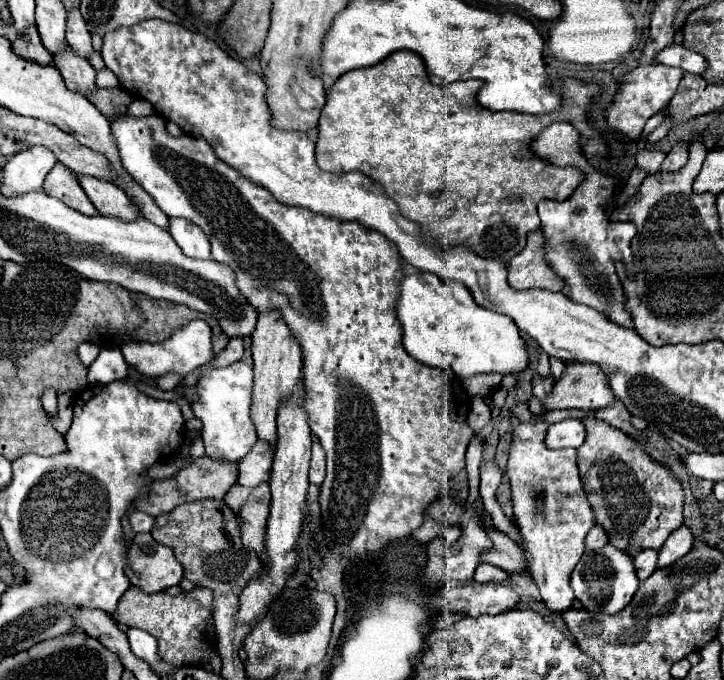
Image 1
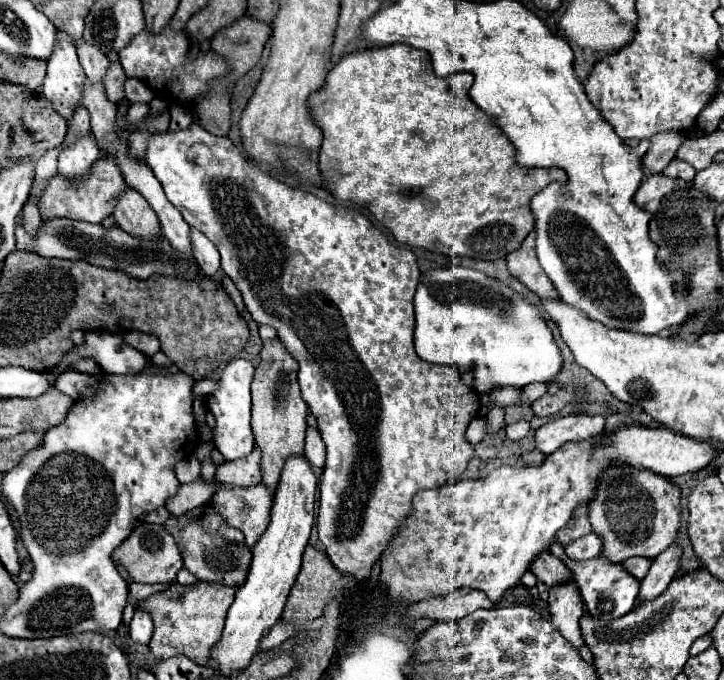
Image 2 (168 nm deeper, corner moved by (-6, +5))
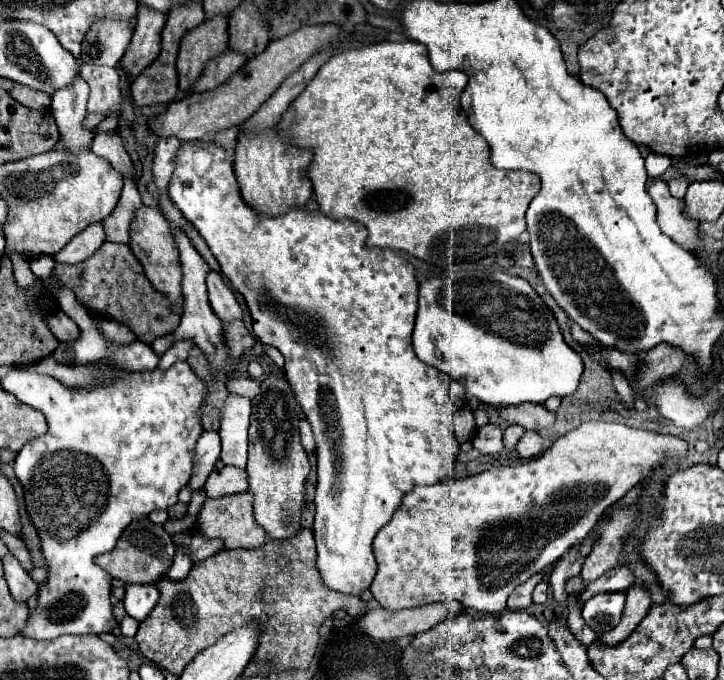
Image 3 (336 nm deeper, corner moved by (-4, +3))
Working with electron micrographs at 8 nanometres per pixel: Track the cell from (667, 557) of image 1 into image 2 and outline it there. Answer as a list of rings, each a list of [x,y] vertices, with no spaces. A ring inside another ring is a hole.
[[[672,544],[666,548],[666,552],[658,554],[652,560],[652,566],[648,570],[648,574],[640,580],[640,592],[638,592],[638,604],[646,602],[646,600],[654,600],[658,598],[668,584],[672,582],[672,578],[678,572],[678,560],[680,560],[682,550]]]

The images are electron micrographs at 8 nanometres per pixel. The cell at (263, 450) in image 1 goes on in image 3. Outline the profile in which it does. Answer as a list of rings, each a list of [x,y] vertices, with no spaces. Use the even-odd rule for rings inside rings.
[[[224,466],[220,470],[214,470],[208,476],[204,490],[206,490],[208,498],[246,492],[248,490],[248,474],[246,474],[246,470],[240,470],[236,466]]]

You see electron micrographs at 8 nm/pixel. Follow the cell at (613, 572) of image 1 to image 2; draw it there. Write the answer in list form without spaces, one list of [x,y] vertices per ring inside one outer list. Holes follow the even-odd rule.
[[[562,556],[562,560],[568,564],[568,568],[574,572],[574,580],[578,584],[578,590],[582,594],[582,600],[588,608],[588,614],[592,618],[598,618],[598,620],[614,620],[614,618],[620,618],[624,614],[628,614],[634,606],[636,606],[636,598],[638,598],[638,580],[632,578],[628,572],[624,572],[624,568],[620,564],[610,564],[608,560],[602,560],[600,558],[594,558],[594,560],[588,560],[588,562],[574,562],[574,560],[566,560]]]

